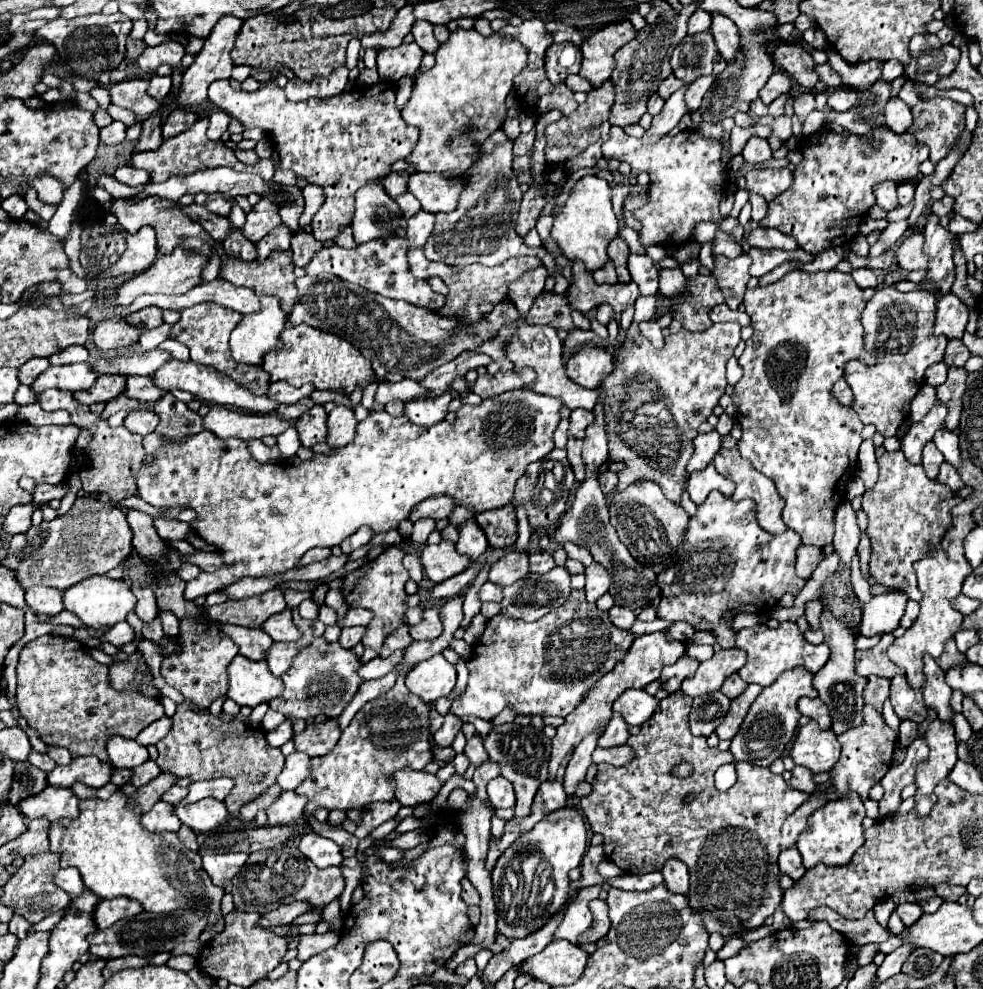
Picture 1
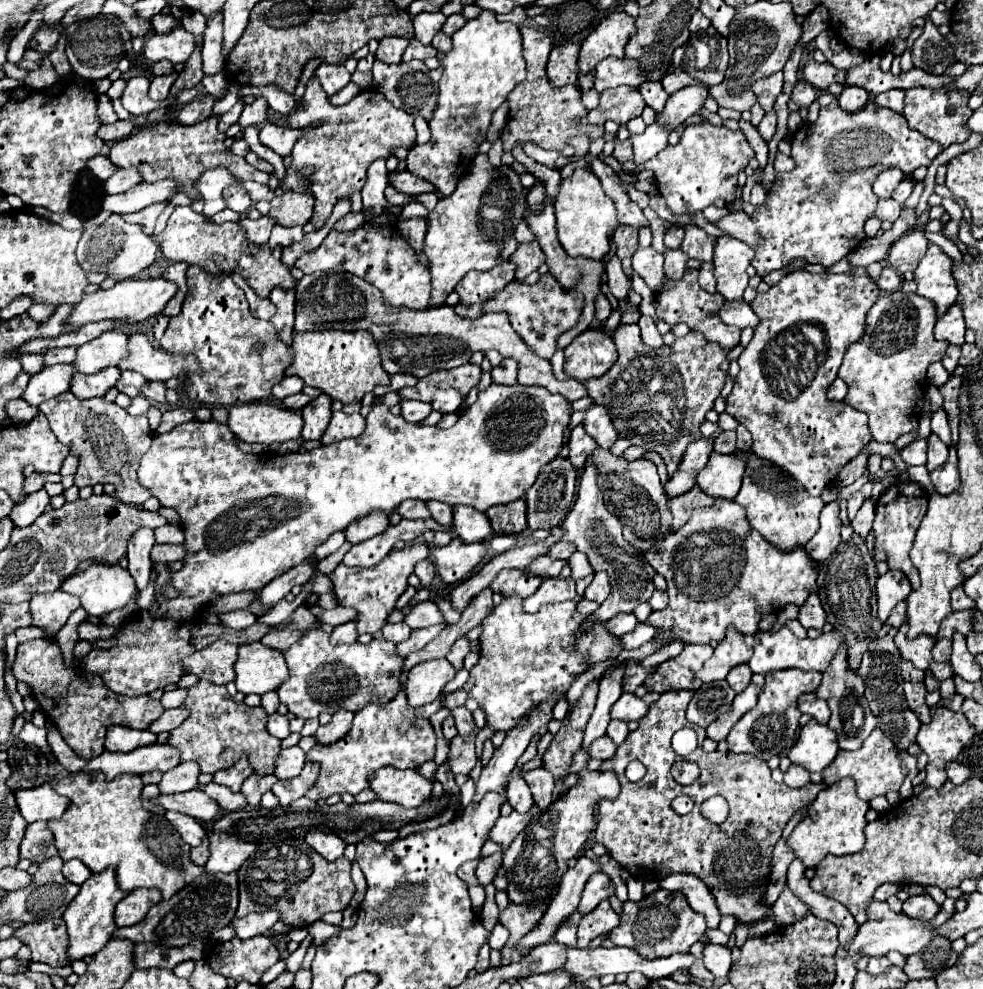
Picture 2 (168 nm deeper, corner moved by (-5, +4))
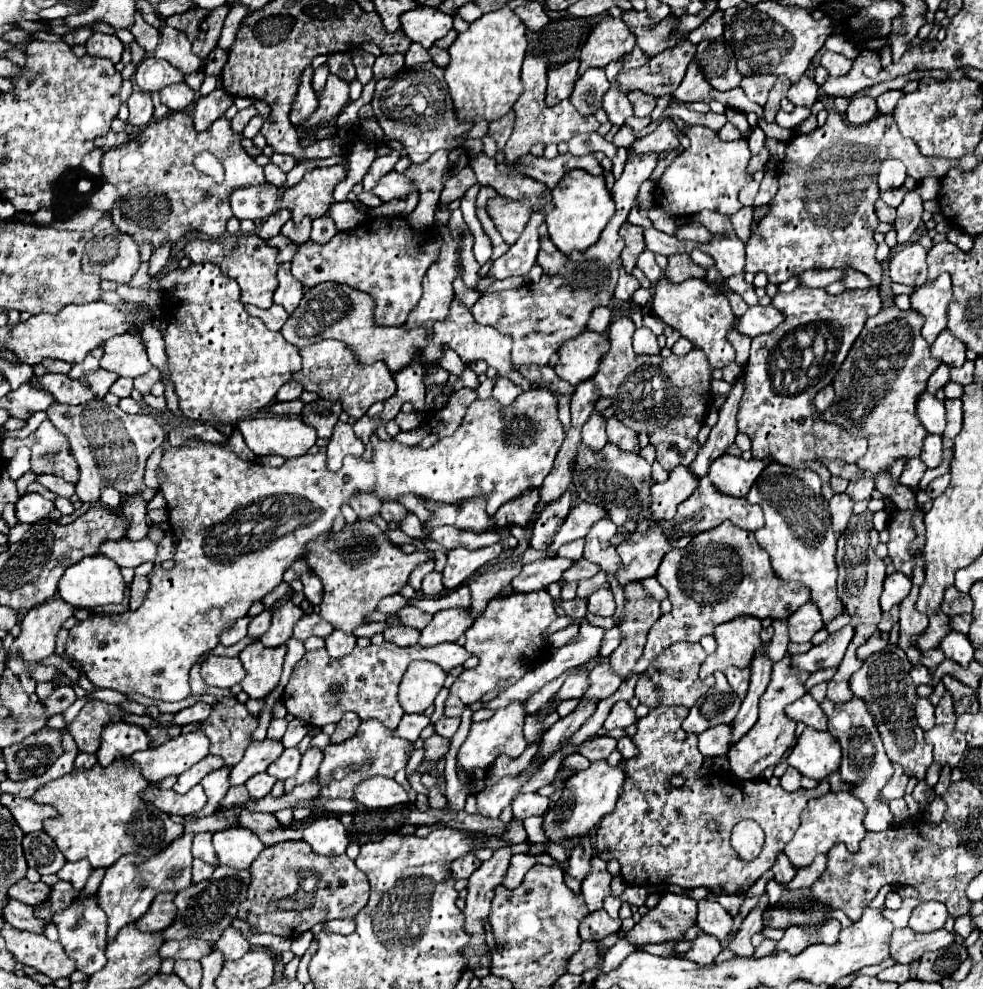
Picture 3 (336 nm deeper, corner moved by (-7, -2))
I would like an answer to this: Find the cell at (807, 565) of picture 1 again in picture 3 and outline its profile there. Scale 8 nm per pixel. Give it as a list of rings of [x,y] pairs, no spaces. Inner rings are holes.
[[[836,494],[830,500],[830,514],[832,514],[832,526],[836,530],[836,534],[842,532],[842,528],[848,524],[850,516],[852,516],[852,508],[854,508],[854,500],[848,494]]]

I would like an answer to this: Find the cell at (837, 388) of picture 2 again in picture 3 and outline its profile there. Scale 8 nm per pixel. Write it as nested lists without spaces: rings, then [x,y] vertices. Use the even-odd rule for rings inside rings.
[[[824,386],[818,394],[816,394],[816,398],[814,398],[814,406],[816,406],[816,410],[826,410],[826,408],[830,408],[832,406],[832,402],[834,402],[834,388],[832,386]]]

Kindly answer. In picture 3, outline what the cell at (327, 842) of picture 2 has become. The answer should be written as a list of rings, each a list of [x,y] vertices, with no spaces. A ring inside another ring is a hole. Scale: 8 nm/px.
[[[336,816],[316,818],[312,824],[304,828],[304,840],[314,848],[316,854],[322,854],[322,856],[344,854],[350,842],[346,828]]]

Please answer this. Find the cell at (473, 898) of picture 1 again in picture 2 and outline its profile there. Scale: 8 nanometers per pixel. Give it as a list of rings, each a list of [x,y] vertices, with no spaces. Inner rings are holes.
[[[470,860],[466,864],[462,864],[458,868],[458,876],[468,884],[468,886],[476,886],[478,880],[476,880],[476,866],[478,866],[478,860]]]

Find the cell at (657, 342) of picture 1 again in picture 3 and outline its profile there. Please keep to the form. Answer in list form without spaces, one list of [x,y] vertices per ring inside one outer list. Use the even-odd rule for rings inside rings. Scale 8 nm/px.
[[[638,328],[634,332],[634,352],[636,354],[646,354],[646,356],[660,352],[656,336],[648,328]]]

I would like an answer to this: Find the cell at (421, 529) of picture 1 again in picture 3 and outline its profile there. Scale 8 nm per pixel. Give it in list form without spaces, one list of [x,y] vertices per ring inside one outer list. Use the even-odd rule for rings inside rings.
[[[374,522],[346,524],[342,532],[330,532],[326,538],[316,538],[306,546],[306,564],[322,580],[322,602],[320,616],[348,634],[362,626],[362,620],[376,610],[384,596],[400,592],[408,582],[410,572],[430,558],[428,550],[416,550],[412,554],[402,552],[400,546],[392,544],[390,538]]]

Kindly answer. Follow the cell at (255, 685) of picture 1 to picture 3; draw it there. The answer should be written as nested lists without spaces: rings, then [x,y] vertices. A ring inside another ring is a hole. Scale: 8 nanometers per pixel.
[[[260,640],[248,644],[240,652],[238,658],[246,670],[246,678],[240,684],[250,698],[264,698],[278,686],[282,676],[284,654],[286,646],[266,648]]]

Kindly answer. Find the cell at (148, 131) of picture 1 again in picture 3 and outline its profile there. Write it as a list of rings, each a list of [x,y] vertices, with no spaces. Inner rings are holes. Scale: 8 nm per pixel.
[[[222,4],[210,12],[206,8],[194,6],[184,14],[166,18],[166,24],[172,28],[180,28],[192,42],[192,50],[200,58],[206,58],[218,44],[218,38],[230,8],[232,4]]]

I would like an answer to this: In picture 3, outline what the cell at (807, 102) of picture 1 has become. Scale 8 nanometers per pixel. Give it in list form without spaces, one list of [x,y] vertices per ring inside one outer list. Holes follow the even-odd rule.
[[[802,76],[800,82],[792,84],[788,90],[788,100],[794,106],[812,106],[816,102],[816,98],[818,98],[818,86],[808,76]]]

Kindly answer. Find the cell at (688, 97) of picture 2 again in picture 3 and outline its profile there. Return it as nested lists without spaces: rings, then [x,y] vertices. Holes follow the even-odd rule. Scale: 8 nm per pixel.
[[[664,120],[656,132],[636,140],[630,148],[628,148],[628,154],[630,156],[644,156],[644,154],[662,154],[666,150],[674,150],[678,148],[680,142],[678,142],[678,136],[674,132],[674,122],[672,120]]]

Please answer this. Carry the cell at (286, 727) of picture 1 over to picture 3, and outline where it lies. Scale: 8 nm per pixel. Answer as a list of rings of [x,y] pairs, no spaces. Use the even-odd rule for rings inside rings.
[[[272,720],[270,722],[270,726],[268,726],[268,738],[272,738],[272,740],[282,740],[282,736],[284,736],[284,732],[286,732],[286,726],[288,726],[288,722],[286,720]]]

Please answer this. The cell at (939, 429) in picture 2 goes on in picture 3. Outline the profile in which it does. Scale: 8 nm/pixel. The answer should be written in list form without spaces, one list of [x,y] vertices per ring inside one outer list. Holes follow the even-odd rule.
[[[924,390],[922,398],[918,398],[918,420],[930,434],[942,434],[946,426],[944,402],[940,402],[934,394]]]

